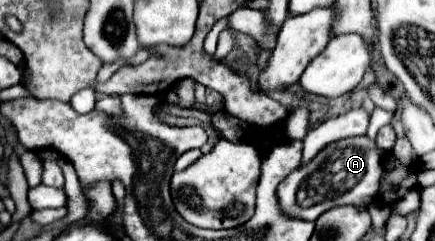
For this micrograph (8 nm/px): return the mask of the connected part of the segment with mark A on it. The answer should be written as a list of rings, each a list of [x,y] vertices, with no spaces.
[[[358,135],[334,141],[278,185],[280,207],[292,217],[304,217],[304,221],[316,221],[322,213],[340,205],[366,207],[376,199],[380,173],[382,157],[374,139]]]

